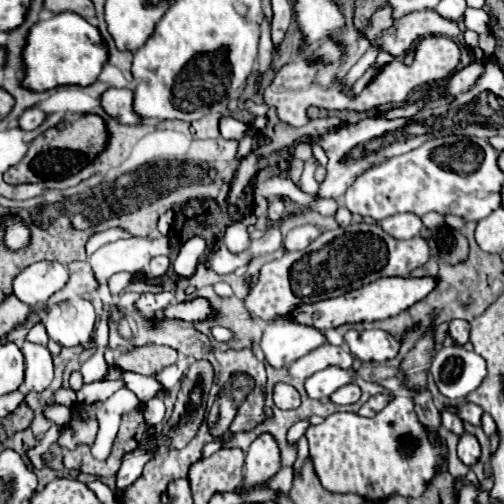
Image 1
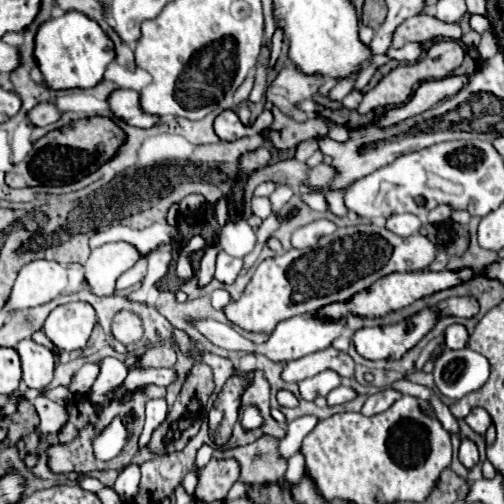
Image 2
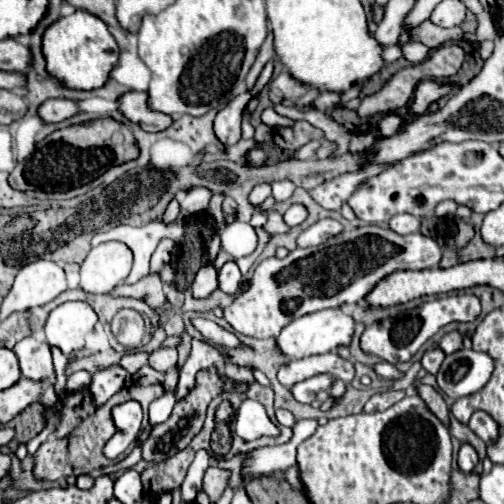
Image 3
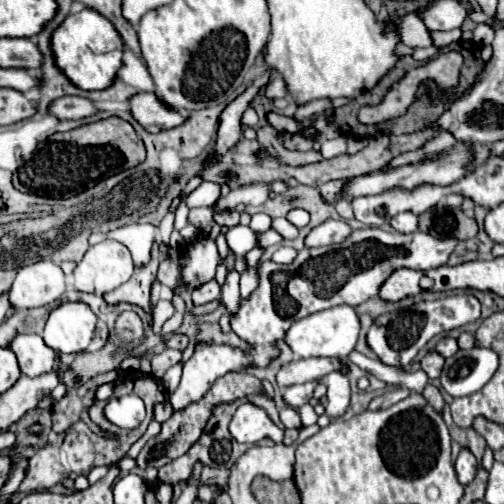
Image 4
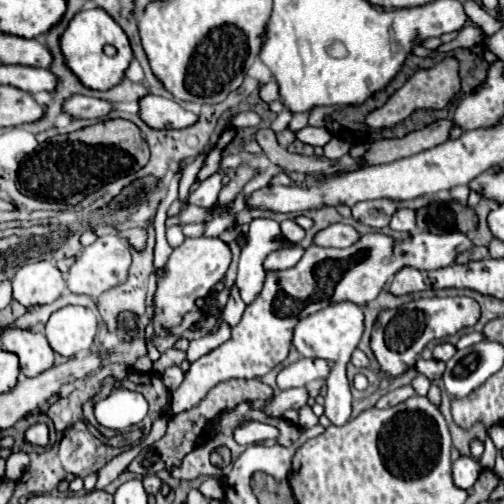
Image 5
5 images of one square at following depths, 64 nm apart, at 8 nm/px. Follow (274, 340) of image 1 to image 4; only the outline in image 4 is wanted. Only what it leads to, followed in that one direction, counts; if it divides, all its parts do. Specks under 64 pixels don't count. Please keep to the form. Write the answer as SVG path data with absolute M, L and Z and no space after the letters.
M336 306L336 308L328 308L324 312L306 316L302 320L296 320L292 324L292 328L288 328L284 342L290 346L290 350L298 358L332 356L332 358L344 360L354 350L358 332L360 332L360 322L358 322L358 314L354 312L354 308L352 306Z

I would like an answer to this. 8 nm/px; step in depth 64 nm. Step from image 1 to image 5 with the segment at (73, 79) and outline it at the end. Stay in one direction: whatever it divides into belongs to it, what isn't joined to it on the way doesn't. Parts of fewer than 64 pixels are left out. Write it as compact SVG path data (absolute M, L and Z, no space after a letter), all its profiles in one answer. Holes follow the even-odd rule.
M102 8L78 12L60 36L60 50L64 52L64 64L68 64L68 68L72 68L72 74L76 74L76 78L92 90L110 90L116 86L124 78L124 72L132 60L132 48L124 30ZM106 44L112 44L116 48L114 56L104 54Z

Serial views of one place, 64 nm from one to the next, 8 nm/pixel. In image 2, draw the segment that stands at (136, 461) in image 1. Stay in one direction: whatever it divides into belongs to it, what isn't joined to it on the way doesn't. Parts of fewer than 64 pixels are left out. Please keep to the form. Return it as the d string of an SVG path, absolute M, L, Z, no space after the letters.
M128 464L120 474L114 484L116 494L122 500L132 500L134 494L138 492L138 482L140 482L140 466L138 464Z

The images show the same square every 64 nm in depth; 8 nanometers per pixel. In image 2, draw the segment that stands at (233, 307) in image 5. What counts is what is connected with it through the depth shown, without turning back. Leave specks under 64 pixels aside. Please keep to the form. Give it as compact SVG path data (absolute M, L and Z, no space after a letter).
M224 250L218 252L216 256L216 272L214 272L214 278L224 282L224 284L230 284L236 280L238 272L242 268L242 258L234 258L234 256L228 256Z

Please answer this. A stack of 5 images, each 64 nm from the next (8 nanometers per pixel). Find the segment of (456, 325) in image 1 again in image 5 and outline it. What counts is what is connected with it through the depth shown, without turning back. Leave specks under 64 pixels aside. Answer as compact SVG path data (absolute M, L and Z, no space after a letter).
M444 342L444 344L438 344L438 346L434 348L434 358L446 362L446 360L450 360L450 358L454 356L454 352L456 352L456 346Z

